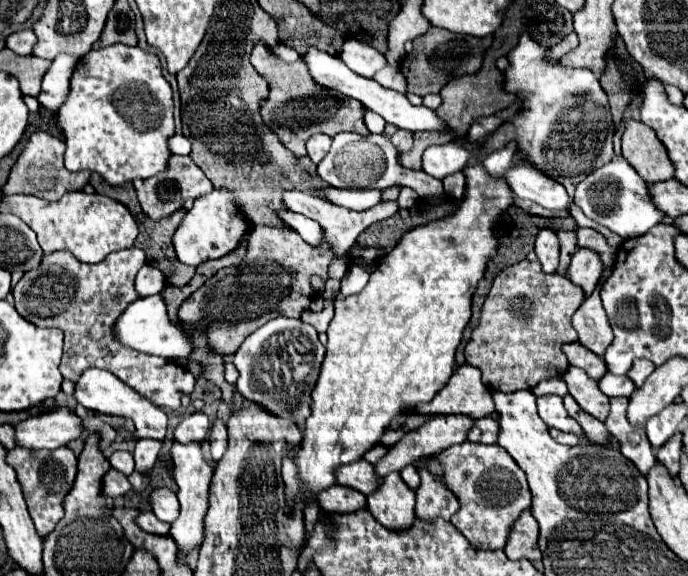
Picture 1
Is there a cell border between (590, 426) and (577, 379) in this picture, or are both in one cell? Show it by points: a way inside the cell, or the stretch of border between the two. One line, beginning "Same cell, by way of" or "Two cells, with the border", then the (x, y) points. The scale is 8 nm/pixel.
Two cells, with the border (568, 395), (573, 396), (577, 404), (585, 412), (605, 423)

